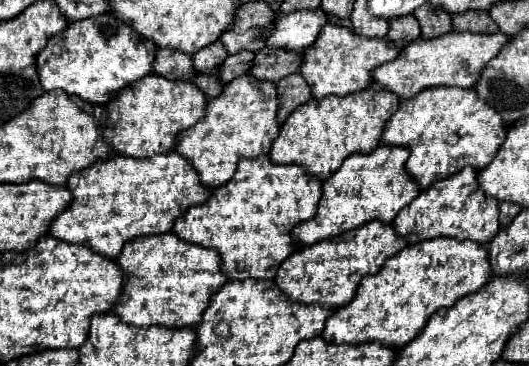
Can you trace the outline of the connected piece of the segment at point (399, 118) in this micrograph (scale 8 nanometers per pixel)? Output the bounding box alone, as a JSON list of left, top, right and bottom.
[383,87,507,189]

